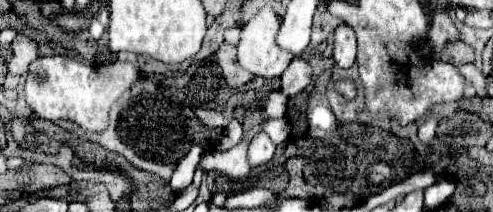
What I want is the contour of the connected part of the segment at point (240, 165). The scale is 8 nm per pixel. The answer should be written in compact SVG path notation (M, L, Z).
M249 141L245 143L237 143L233 149L229 151L215 151L215 153L203 153L201 161L199 161L199 167L203 171L211 171L211 169L217 169L217 171L223 171L225 175L229 175L231 179L241 179L249 173L249 165L247 165L247 145Z

